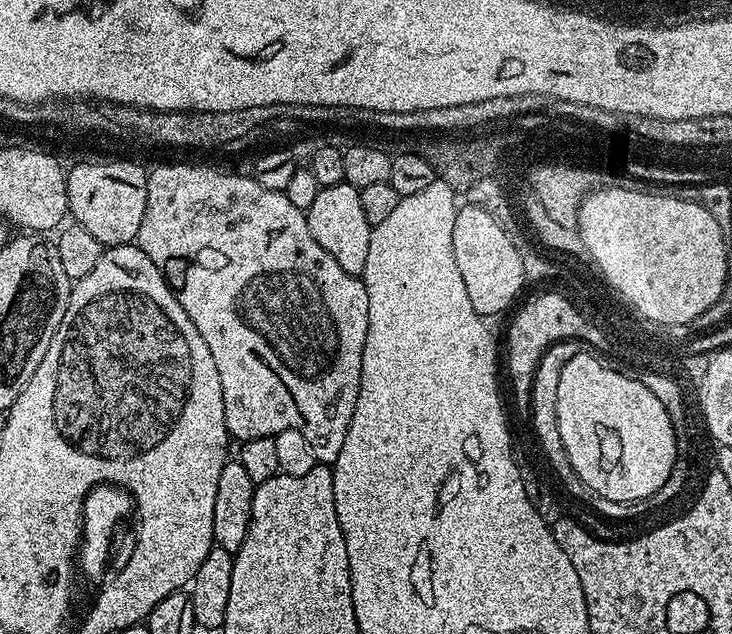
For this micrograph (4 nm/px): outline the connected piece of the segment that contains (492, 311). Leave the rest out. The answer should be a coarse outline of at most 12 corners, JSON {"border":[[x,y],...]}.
{"border":[[457,207],[452,245],[470,306],[491,318],[526,287],[515,239]]}

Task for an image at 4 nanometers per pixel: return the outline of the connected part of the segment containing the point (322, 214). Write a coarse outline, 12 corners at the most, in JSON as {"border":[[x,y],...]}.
{"border":[[321,188],[306,215],[314,242],[363,277],[374,225],[360,189]]}

